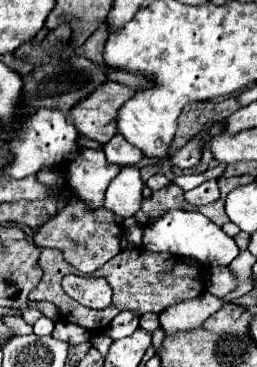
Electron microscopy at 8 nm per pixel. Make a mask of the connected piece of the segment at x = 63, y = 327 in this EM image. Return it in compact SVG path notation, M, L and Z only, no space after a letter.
M58 321L56 323L52 337L60 339L60 341L66 341L70 345L78 345L78 343L86 342L90 340L90 332L74 323L68 323L64 321Z

